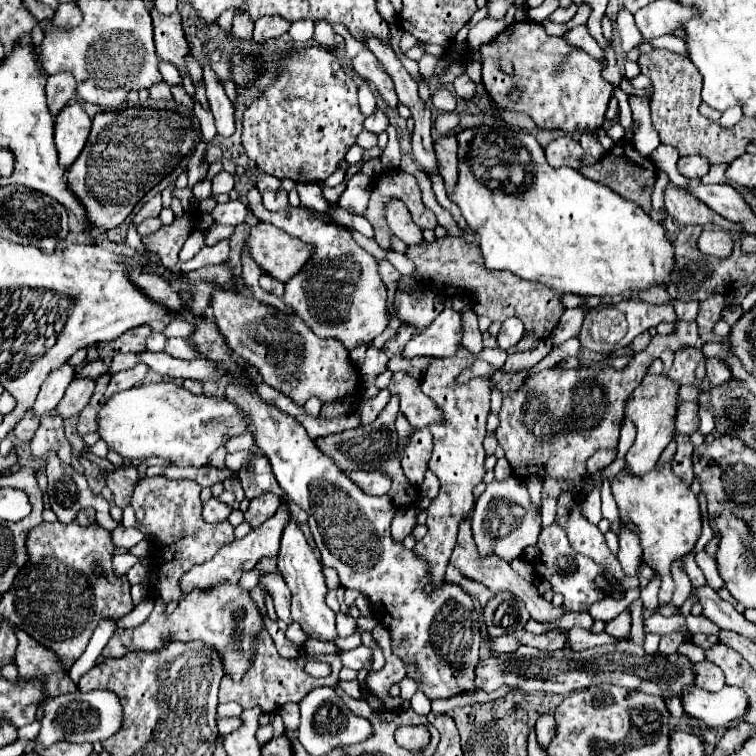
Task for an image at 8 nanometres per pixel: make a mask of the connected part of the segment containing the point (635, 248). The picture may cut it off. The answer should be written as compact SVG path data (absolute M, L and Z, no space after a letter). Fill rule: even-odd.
M480 125L480 127L472 127L472 129L464 129L460 133L456 133L458 137L458 181L454 187L454 193L450 195L450 199L460 207L466 223L478 233L478 241L482 247L482 255L486 261L486 267L492 271L512 271L514 275L522 277L522 279L530 279L530 281L540 281L560 293L574 293L574 295L620 295L622 291L632 291L634 295L652 287L652 285L666 285L668 283L668 273L672 271L672 243L668 241L664 227L650 219L650 215L646 215L642 211L642 207L638 207L634 201L628 201L624 197L620 197L616 191L608 189L602 183L590 181L586 179L582 173L578 173L576 169L570 167L562 167L562 169L554 169L546 163L544 157L544 149L540 147L540 143L534 139L534 135L524 133L522 129L516 127L508 127L508 125Z

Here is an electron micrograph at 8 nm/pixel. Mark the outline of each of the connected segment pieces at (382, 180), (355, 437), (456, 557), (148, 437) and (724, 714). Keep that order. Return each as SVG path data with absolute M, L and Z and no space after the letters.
M400 169L382 171L380 175L374 175L374 179L372 179L372 193L370 193L368 209L364 211L364 219L368 219L368 221L372 223L372 227L374 227L374 241L376 241L384 251L390 251L390 249L392 249L392 247L390 247L392 231L390 231L390 227L388 227L388 223L386 223L386 217L384 217L384 207L386 207L386 203L392 201L392 199L400 199L400 201L408 207L408 211L410 211L410 215L412 215L412 221L414 221L420 229L436 229L436 225L438 225L438 223L436 223L436 217L434 217L434 213L432 213L430 209L424 207L416 177L410 175L410 173L404 173L404 171L400 171Z
M396 397L390 399L390 403L382 409L382 413L376 417L374 423L358 427L358 429L350 429L350 431L342 431L336 435L326 435L326 437L318 437L318 447L336 461L336 465L342 471L352 471L352 469L382 469L384 473L388 473L392 481L392 489L390 489L390 497L394 501L396 507L408 507L410 503L416 505L420 491L416 487L412 487L408 483L408 479L402 473L400 467L400 457L398 457L398 435L394 431L394 421L398 415L398 401Z
M472 511L468 513L468 515L464 515L464 519L462 519L462 523L460 523L458 543L456 543L456 547L454 547L454 553L452 553L450 563L452 563L454 567L458 567L460 573L462 573L464 577L468 577L468 579L472 579L472 581L478 581L478 583L486 585L492 593L510 591L512 595L520 597L520 599L528 605L530 617L534 617L536 621L548 621L548 619L558 619L558 617L562 617L562 615L564 615L564 609L554 607L552 603L548 603L548 601L538 593L538 589L536 589L532 583L528 583L528 581L524 581L522 577L518 577L506 561L502 561L502 559L496 557L496 555L486 555L486 557L480 557L480 555L478 555L476 543L474 543L474 539L472 539L471 518Z
M142 383L114 393L98 413L98 435L124 459L162 457L178 467L208 465L208 457L234 435L246 431L242 413L226 399L192 395L176 383Z
M686 685L682 687L680 701L688 717L694 717L708 727L728 725L732 719L742 717L744 709L748 709L744 691L732 687L724 687L718 693L708 693L696 685Z

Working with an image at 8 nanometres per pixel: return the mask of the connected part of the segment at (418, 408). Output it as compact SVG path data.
M396 371L388 385L392 395L400 397L400 413L414 425L414 427L428 427L432 421L440 421L440 411L420 393L418 379L414 379L406 371Z

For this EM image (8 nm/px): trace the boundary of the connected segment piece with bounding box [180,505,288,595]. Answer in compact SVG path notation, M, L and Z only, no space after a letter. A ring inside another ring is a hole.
M280 505L280 509L276 511L274 517L270 517L264 525L260 525L260 529L252 529L244 539L240 541L232 541L226 543L210 561L194 565L188 573L184 573L184 577L180 579L180 591L186 595L192 589L200 589L200 591L210 591L220 587L222 583L230 581L230 583L238 583L240 573L254 569L264 557L276 557L278 549L280 549L280 533L284 529L284 521L286 521L286 509L284 505Z

